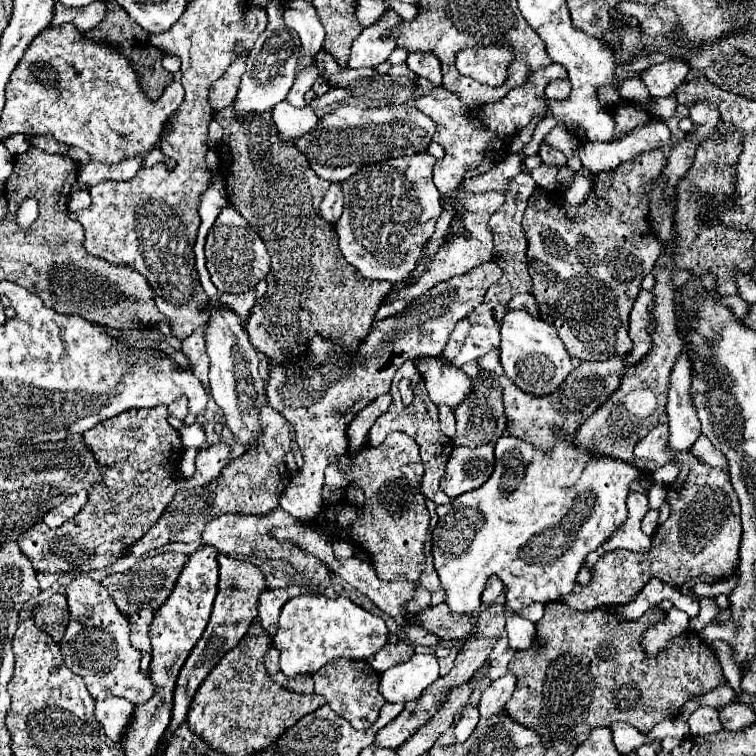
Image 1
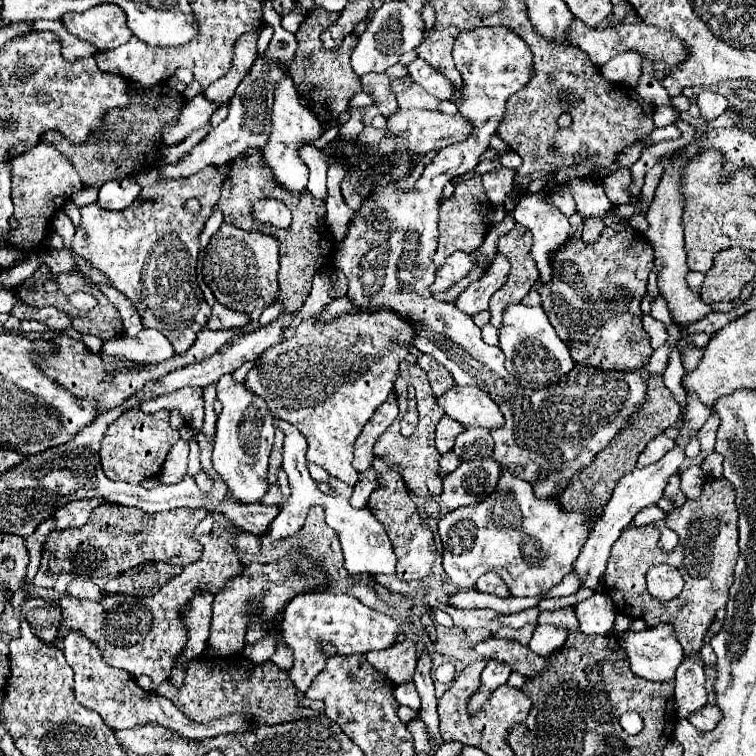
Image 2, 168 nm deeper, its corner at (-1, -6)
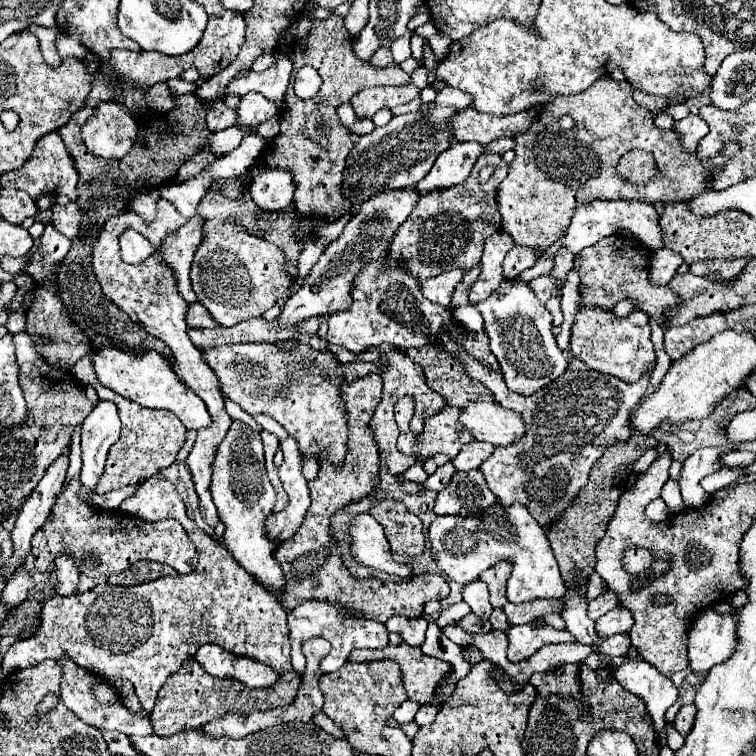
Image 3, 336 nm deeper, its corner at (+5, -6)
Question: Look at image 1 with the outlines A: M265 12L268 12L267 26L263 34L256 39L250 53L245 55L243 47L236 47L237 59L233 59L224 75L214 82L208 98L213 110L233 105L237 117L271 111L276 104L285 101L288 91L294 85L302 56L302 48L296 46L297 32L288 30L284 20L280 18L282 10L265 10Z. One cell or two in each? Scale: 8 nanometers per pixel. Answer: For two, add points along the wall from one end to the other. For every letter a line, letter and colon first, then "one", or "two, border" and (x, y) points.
A: two, border (247, 55), (244, 71), (239, 81), (233, 104)

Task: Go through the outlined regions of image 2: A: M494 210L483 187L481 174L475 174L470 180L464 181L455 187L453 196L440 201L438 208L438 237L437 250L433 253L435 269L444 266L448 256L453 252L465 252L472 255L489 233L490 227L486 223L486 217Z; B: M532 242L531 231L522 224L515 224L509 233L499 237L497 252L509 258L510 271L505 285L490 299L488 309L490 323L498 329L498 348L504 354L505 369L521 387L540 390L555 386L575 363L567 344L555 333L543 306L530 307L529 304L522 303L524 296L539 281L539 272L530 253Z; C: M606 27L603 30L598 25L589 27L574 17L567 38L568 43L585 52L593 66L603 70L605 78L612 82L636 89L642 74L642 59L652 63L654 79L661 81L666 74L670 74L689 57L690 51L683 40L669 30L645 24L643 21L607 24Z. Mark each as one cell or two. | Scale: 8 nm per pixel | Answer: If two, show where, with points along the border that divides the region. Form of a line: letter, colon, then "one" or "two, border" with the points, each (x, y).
A: one
B: two, border (521, 303), (510, 303), (502, 311), (498, 329)
C: two, border (642, 58), (636, 51), (628, 50), (618, 53), (609, 59), (601, 67), (602, 69)

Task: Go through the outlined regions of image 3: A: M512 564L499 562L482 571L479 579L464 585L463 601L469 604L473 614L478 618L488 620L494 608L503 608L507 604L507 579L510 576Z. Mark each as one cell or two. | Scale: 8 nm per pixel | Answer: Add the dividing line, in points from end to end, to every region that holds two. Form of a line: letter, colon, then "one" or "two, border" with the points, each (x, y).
A: two, border (477, 579), (480, 579), (486, 585), (489, 593), (489, 603), (493, 608)

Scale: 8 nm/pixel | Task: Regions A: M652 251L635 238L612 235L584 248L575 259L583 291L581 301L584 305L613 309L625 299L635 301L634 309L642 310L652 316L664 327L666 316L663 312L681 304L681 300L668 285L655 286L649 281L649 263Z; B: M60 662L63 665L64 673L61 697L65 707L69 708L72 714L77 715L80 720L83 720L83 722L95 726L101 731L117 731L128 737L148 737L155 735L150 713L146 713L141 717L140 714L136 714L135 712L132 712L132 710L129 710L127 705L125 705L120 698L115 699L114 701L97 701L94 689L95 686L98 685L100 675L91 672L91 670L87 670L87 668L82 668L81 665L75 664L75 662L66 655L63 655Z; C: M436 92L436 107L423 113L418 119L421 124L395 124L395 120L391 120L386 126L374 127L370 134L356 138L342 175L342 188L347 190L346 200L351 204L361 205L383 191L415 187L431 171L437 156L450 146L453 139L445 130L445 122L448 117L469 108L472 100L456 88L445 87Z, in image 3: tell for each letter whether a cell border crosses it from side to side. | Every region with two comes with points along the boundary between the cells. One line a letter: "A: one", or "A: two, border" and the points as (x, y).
A: one
B: one
C: one

